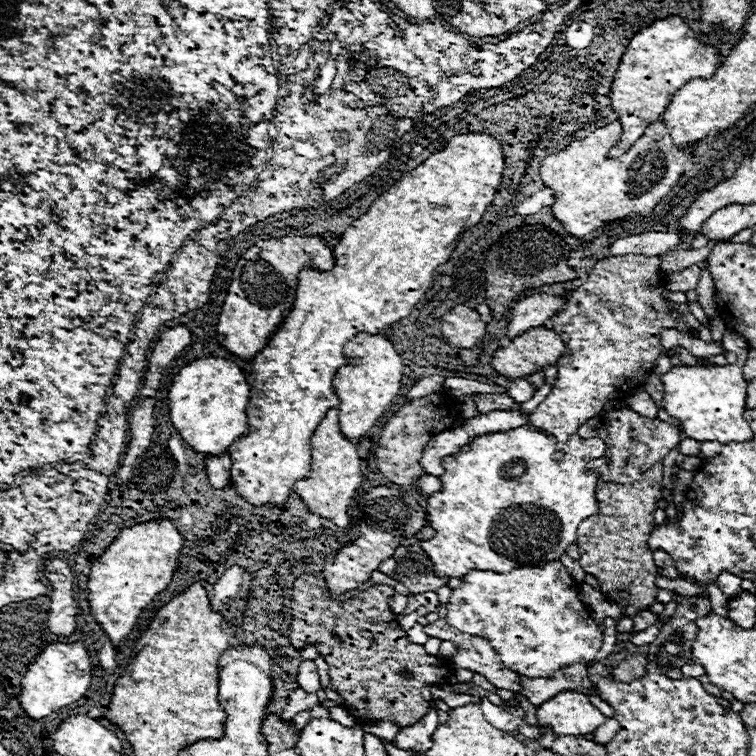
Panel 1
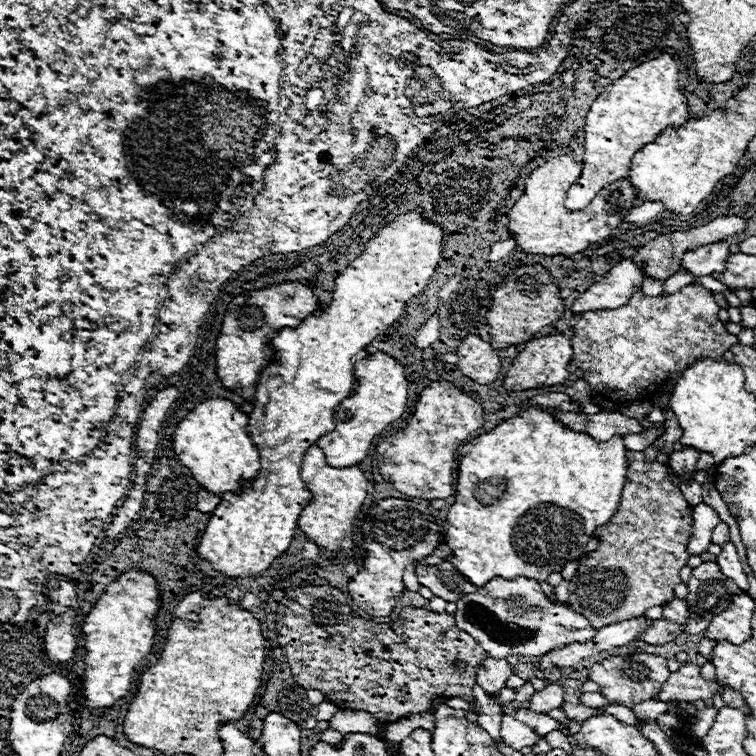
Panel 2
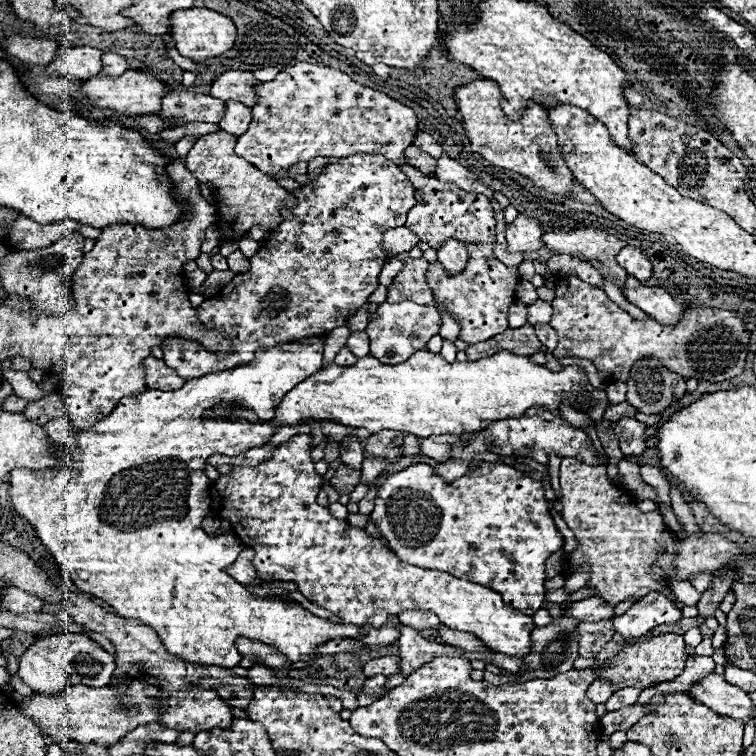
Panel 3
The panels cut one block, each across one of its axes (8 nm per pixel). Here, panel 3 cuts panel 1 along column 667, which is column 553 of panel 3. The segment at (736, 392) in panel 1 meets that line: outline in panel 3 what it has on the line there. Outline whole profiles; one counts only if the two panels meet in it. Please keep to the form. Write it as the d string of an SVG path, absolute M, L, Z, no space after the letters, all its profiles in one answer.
M428 350L414 352L406 362L400 364L382 364L374 356L360 358L354 366L338 366L328 364L320 372L308 376L308 380L300 382L296 388L292 388L282 402L276 408L274 420L270 424L276 424L276 428L282 426L298 426L308 420L322 422L332 420L344 426L354 428L366 428L370 434L376 434L380 430L398 430L398 432L410 432L420 438L436 436L436 434L464 434L464 432L476 432L486 428L494 420L504 418L518 418L534 404L546 406L548 410L558 412L560 400L566 396L570 404L576 408L576 394L578 392L590 392L592 386L578 366L564 366L560 372L552 372L546 366L530 362L526 356L516 356L512 352L498 352L490 358L482 358L476 362L446 362L442 354L434 354Z

